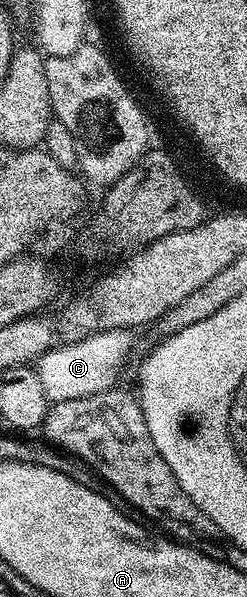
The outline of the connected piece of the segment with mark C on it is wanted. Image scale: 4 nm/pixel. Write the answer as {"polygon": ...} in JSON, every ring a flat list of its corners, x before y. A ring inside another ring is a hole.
{"polygon":[[102,330,84,338,70,341,70,344,55,345,44,353,36,363,36,369,44,385,47,401,51,403,84,399,113,389,117,378,130,356,132,342,129,335,120,330]]}

